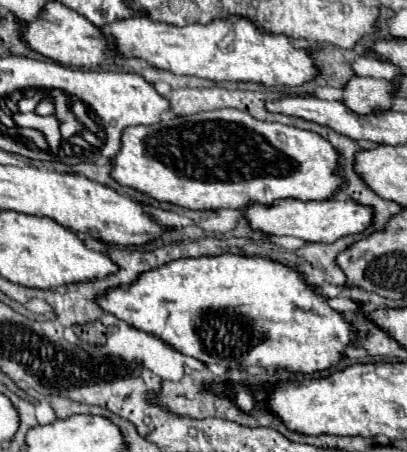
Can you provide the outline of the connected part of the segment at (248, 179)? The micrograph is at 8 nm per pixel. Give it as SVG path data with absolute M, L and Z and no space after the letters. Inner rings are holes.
M232 108L198 112L184 118L176 116L152 126L126 128L122 132L120 152L112 158L110 176L120 186L138 190L158 202L170 202L190 210L244 208L248 202L272 204L278 198L296 198L304 202L326 200L342 182L336 174L336 152L322 136L294 126L262 122ZM278 134L286 134L286 144L278 140Z

